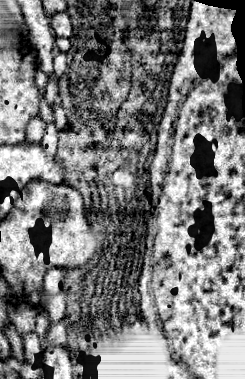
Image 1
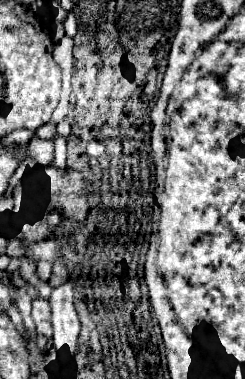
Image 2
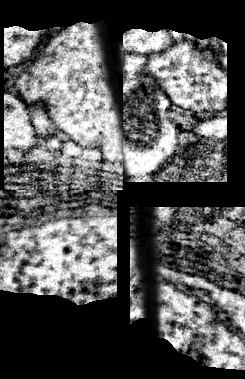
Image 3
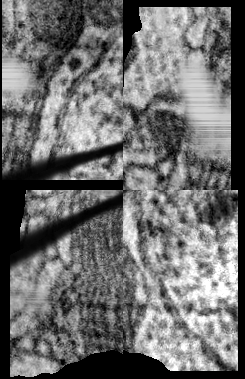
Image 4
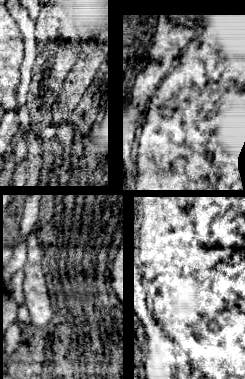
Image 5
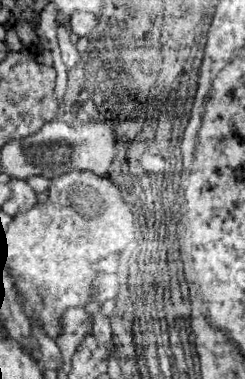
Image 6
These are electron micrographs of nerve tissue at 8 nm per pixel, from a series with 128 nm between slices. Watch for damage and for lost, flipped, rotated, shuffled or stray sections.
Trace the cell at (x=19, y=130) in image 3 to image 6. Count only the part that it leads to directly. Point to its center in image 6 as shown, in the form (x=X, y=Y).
(x=90, y=360)

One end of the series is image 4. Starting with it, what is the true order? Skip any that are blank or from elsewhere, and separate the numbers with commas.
4, 5, 2, 1, 6, 3

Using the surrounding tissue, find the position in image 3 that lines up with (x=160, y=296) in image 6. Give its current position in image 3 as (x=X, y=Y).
(x=50, y=183)

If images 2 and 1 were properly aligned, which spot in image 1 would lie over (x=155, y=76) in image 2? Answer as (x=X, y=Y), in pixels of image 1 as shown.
(x=145, y=101)

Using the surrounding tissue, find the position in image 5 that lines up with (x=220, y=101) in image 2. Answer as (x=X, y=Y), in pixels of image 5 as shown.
(x=203, y=108)

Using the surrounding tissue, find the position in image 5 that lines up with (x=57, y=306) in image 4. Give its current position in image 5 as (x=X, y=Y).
(x=29, y=350)

